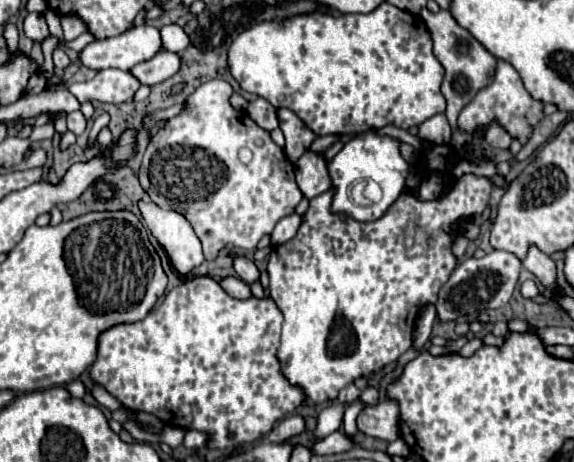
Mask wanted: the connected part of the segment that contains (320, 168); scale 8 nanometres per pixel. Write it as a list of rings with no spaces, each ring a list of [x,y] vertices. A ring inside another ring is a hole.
[[[307,150],[299,158],[295,170],[297,170],[297,186],[305,198],[311,200],[311,198],[315,198],[331,188],[327,162],[321,154]]]

